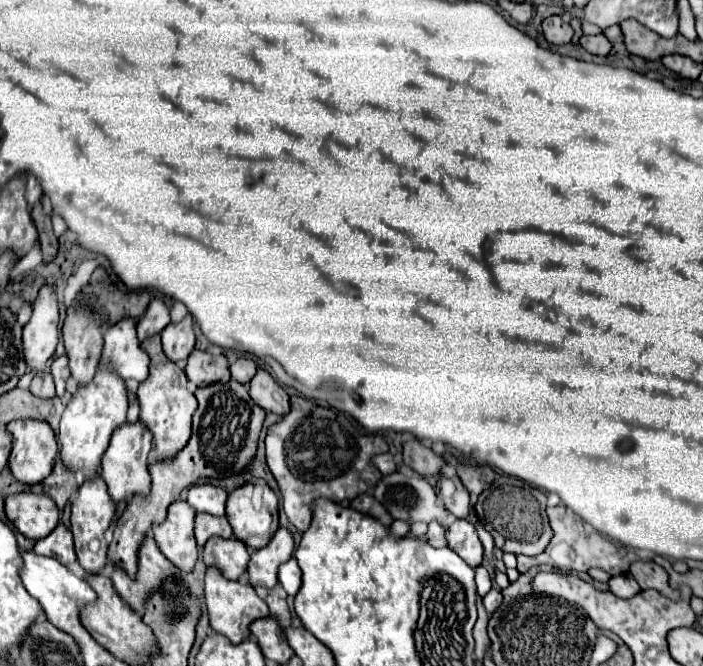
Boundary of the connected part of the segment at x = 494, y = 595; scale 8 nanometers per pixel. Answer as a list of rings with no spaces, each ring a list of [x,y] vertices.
[[[493,587],[485,597],[483,597],[483,605],[487,609],[487,613],[493,613],[499,605],[501,605],[501,591],[497,587]]]

